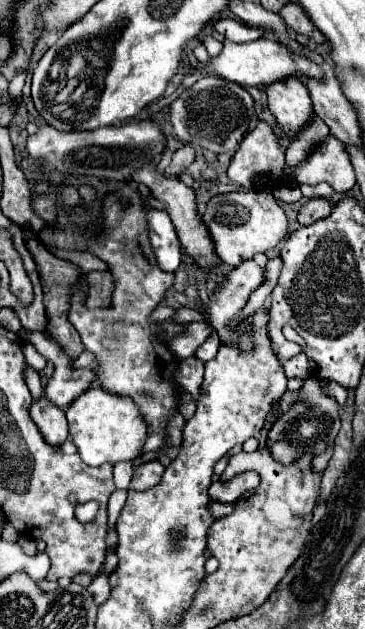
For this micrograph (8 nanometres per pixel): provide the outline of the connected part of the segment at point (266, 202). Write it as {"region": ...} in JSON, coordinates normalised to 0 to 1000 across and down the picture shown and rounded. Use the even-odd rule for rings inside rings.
{"region":[[[688,302],[688,305],[627,305],[595,308],[567,321],[556,353],[584,378],[595,407],[633,426],[671,413],[688,413],[704,401],[732,401],[770,378],[786,375],[786,343],[764,331],[748,308]]]}

